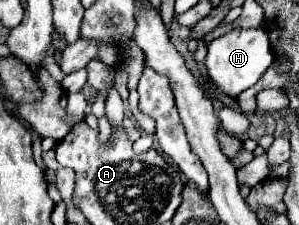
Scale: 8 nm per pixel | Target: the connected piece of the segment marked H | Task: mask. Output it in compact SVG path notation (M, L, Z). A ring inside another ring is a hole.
M263 28L257 30L231 30L225 36L215 38L207 44L205 72L209 80L227 96L237 98L243 90L257 84L263 72L275 62L275 54L271 52L269 36Z

